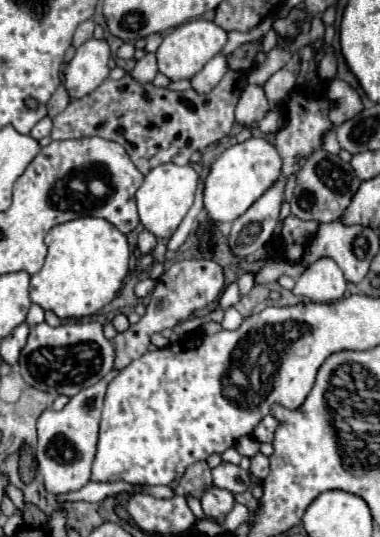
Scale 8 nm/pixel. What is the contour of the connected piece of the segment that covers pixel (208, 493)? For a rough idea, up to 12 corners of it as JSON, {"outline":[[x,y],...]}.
{"outline":[[206,489],[202,509],[206,517],[224,521],[234,507],[226,489]]}

